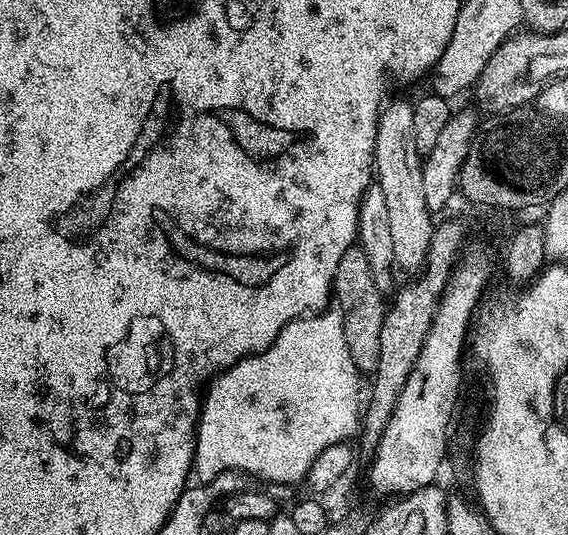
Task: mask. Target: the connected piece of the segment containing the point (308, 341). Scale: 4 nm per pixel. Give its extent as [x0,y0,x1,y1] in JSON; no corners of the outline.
[192,310,360,485]

